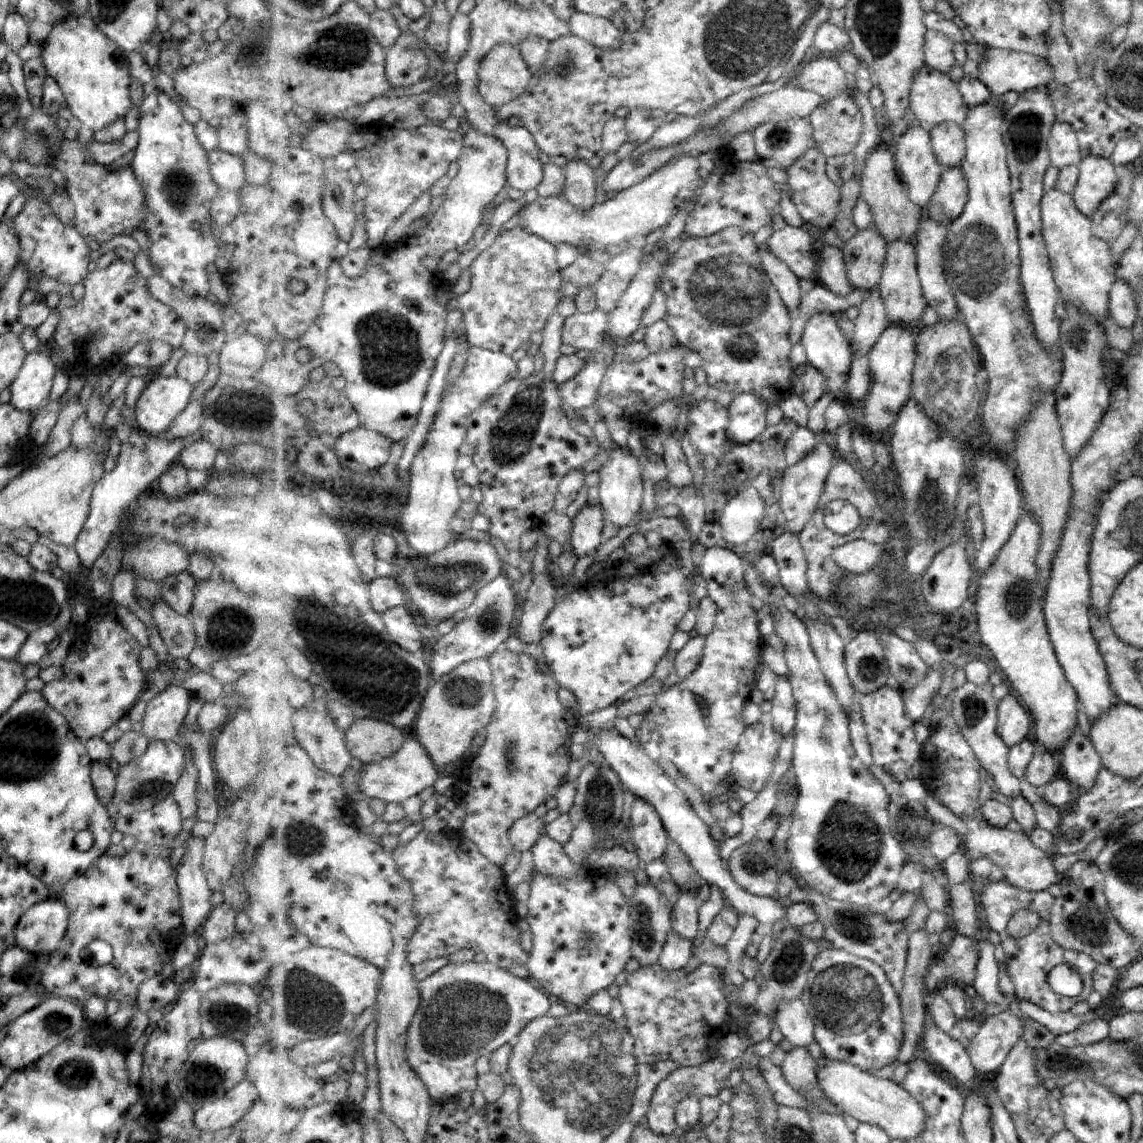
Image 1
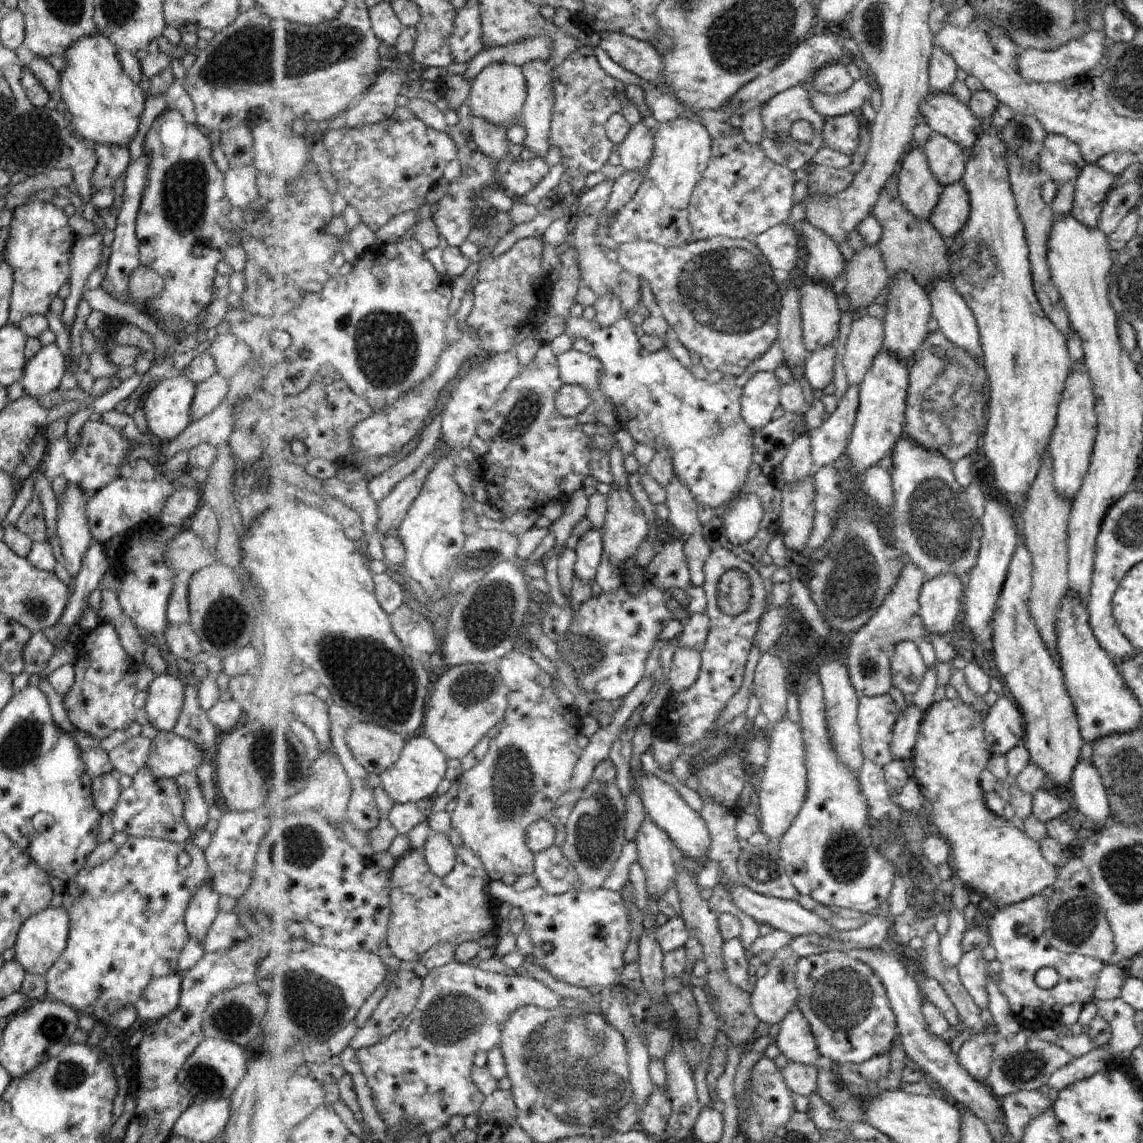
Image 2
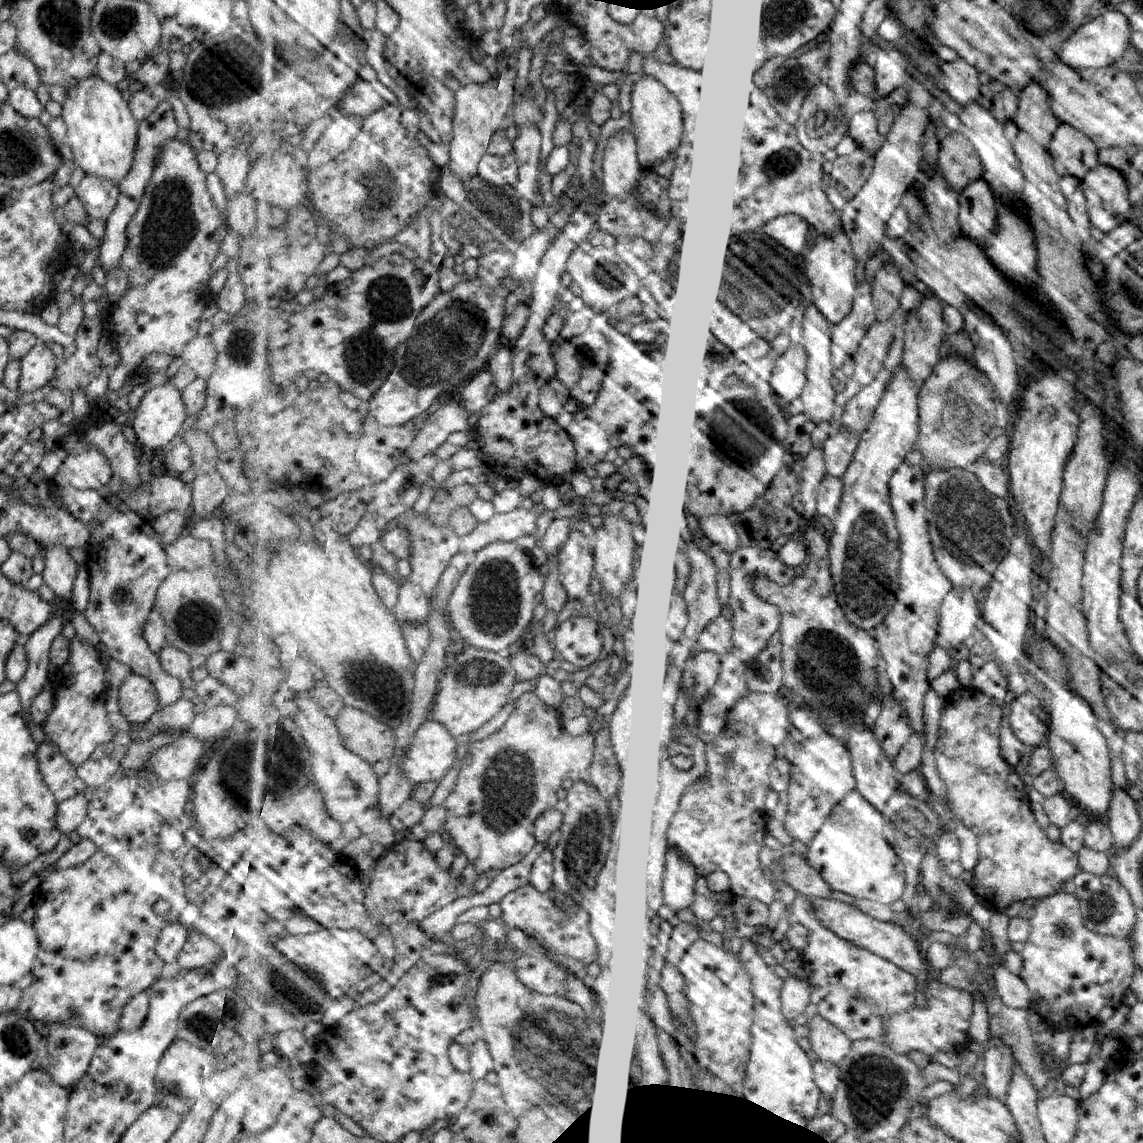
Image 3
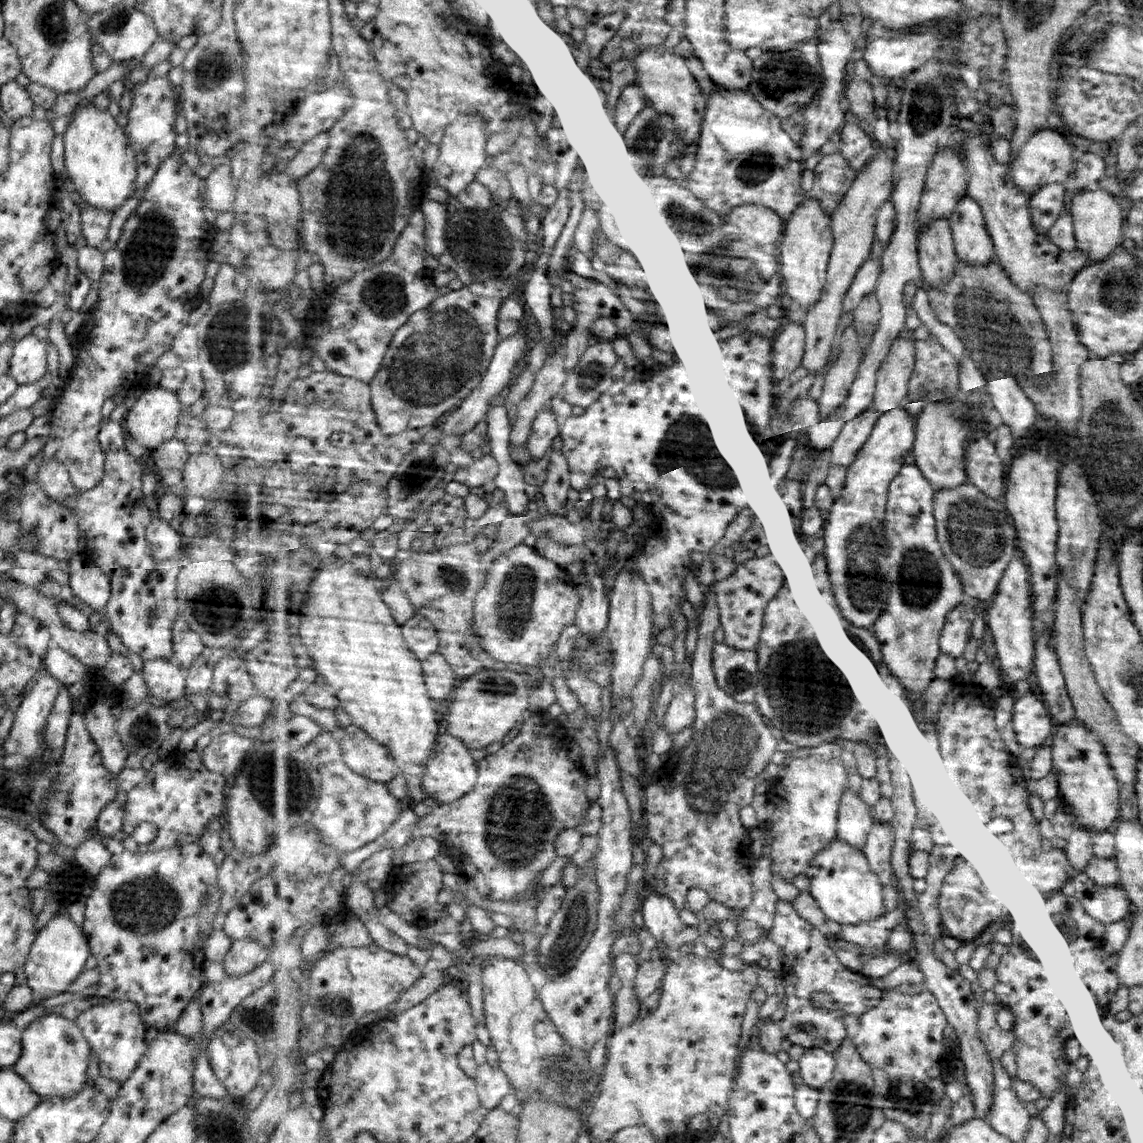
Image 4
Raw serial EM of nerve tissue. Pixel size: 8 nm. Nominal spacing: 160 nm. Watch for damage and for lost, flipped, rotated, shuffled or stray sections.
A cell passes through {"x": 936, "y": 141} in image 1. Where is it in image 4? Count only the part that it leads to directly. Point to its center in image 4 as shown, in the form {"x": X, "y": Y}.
{"x": 947, "y": 183}

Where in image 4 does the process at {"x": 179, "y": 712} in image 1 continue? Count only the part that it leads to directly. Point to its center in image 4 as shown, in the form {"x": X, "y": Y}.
{"x": 165, "y": 680}

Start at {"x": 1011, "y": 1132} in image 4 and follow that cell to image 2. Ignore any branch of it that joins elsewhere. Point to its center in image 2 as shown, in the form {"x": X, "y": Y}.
{"x": 1043, "y": 1139}

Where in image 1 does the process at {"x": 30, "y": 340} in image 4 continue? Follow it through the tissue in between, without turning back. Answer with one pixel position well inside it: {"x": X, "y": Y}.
{"x": 30, "y": 388}

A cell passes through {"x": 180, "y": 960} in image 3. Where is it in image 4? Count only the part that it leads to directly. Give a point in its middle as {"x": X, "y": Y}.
{"x": 245, "y": 955}

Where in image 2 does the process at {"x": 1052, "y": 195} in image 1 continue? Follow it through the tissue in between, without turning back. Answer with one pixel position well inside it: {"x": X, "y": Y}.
{"x": 1080, "y": 257}

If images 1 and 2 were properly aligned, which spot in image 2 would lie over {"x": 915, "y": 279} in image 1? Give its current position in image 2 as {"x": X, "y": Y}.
{"x": 915, "y": 279}

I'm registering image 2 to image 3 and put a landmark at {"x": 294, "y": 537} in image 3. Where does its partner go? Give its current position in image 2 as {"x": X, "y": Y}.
{"x": 312, "y": 528}

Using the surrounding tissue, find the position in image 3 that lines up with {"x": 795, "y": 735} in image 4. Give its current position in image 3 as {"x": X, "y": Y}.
{"x": 814, "y": 723}

